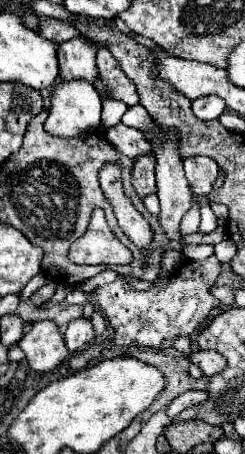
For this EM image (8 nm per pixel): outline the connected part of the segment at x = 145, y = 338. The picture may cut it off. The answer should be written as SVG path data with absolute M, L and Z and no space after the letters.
M212 255L204 261L188 261L188 265L170 277L170 285L164 289L150 287L148 291L136 291L124 277L118 277L114 283L96 289L92 301L114 327L112 341L116 345L168 349L176 337L192 335L208 319L210 311L220 305L220 301L210 295L210 285L216 283L218 273L220 261Z

